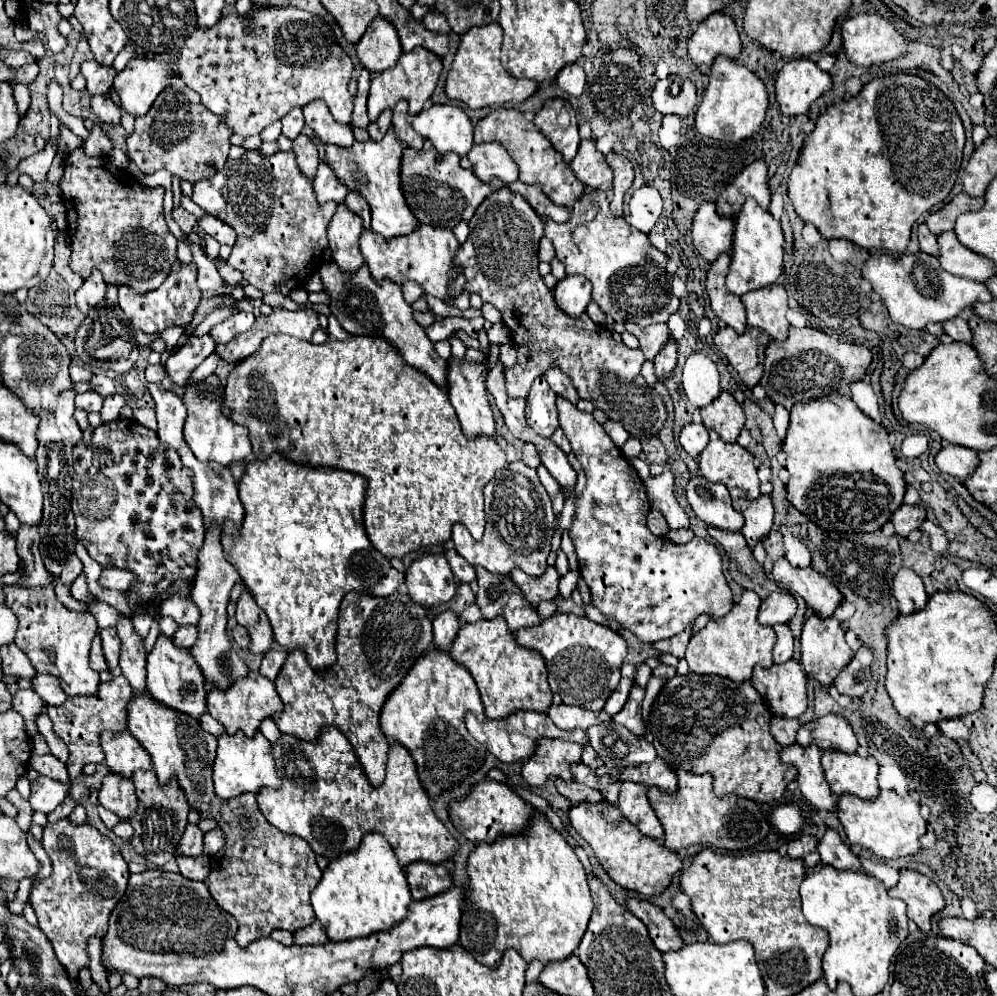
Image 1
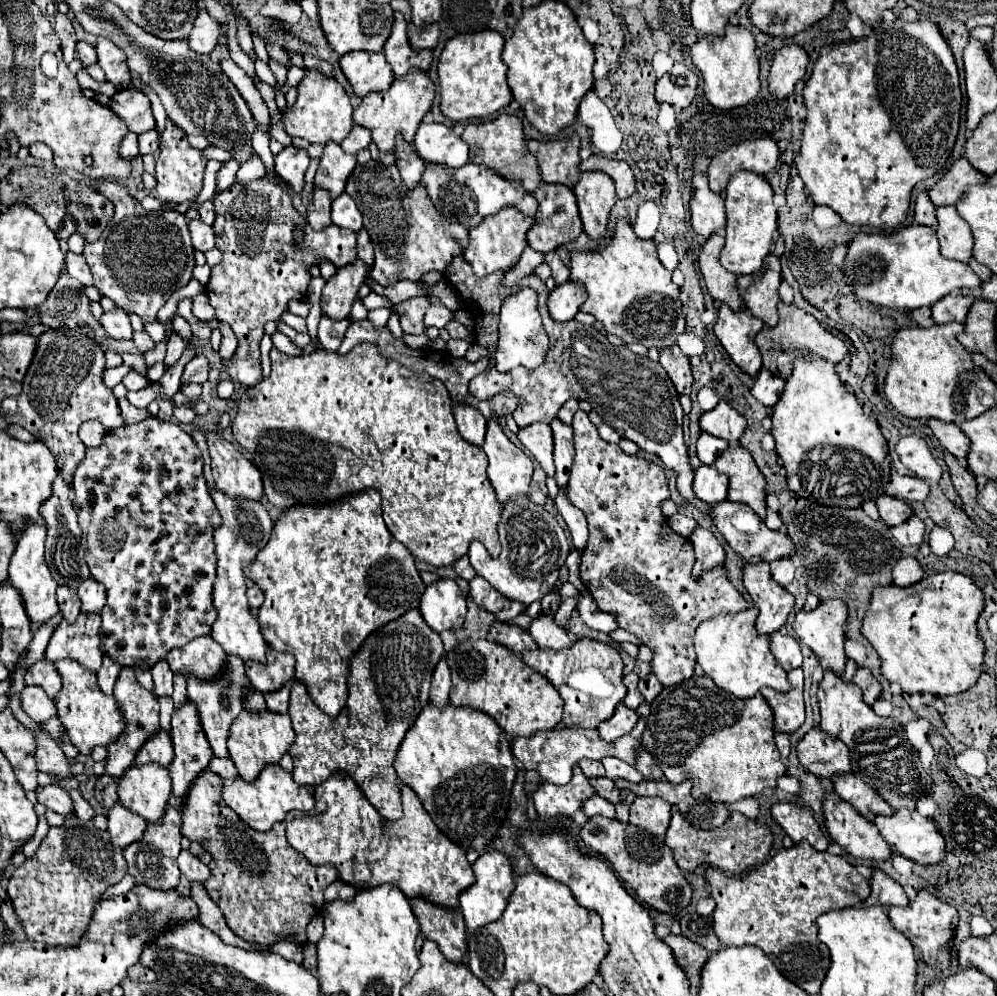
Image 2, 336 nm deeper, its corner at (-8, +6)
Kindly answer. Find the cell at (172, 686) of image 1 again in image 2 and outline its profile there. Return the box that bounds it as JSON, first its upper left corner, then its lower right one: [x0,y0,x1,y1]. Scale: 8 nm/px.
[168,700,214,808]

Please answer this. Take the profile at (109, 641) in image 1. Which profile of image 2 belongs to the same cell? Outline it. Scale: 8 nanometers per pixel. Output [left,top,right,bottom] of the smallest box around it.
[96,658,122,694]

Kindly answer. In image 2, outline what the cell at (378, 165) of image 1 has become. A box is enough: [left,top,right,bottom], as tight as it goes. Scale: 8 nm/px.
[346,160,468,286]

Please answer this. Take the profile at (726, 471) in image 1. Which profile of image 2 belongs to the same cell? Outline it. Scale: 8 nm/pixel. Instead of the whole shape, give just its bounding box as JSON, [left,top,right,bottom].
[714,446,766,518]

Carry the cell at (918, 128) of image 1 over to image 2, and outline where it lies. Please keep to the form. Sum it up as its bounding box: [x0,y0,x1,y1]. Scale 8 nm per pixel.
[796,20,962,230]

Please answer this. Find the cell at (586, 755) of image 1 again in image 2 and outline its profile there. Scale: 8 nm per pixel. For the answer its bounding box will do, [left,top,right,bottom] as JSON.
[578,760,604,778]

